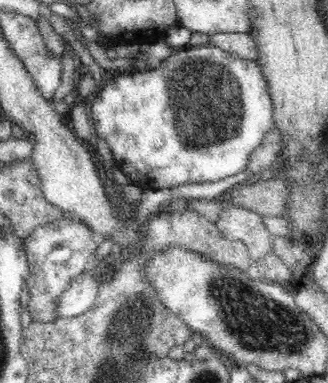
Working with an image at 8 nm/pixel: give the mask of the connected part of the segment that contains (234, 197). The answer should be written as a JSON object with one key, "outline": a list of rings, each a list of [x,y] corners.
{"outline":[[[262,176],[227,189],[221,199],[229,200],[233,206],[251,210],[261,217],[284,217],[287,196],[287,181]]]}

